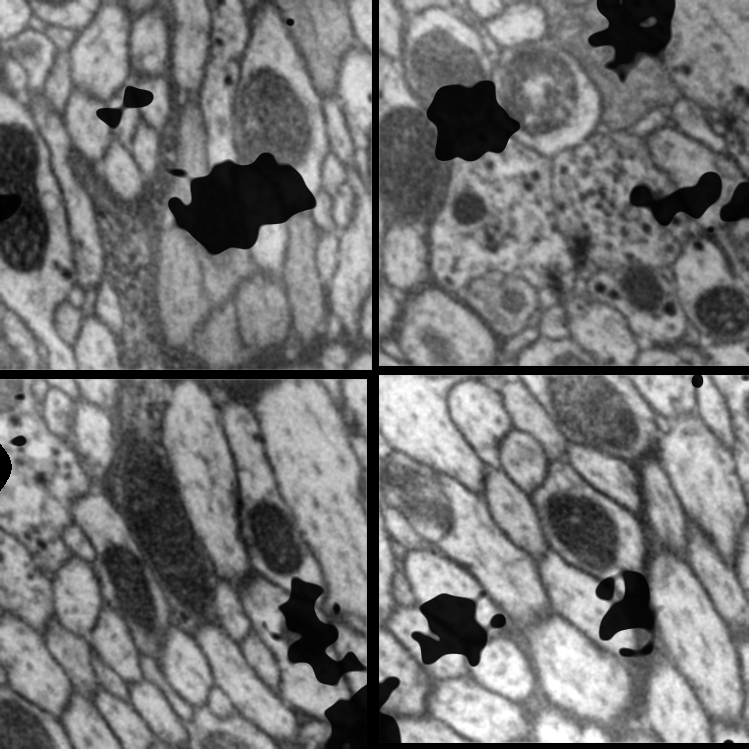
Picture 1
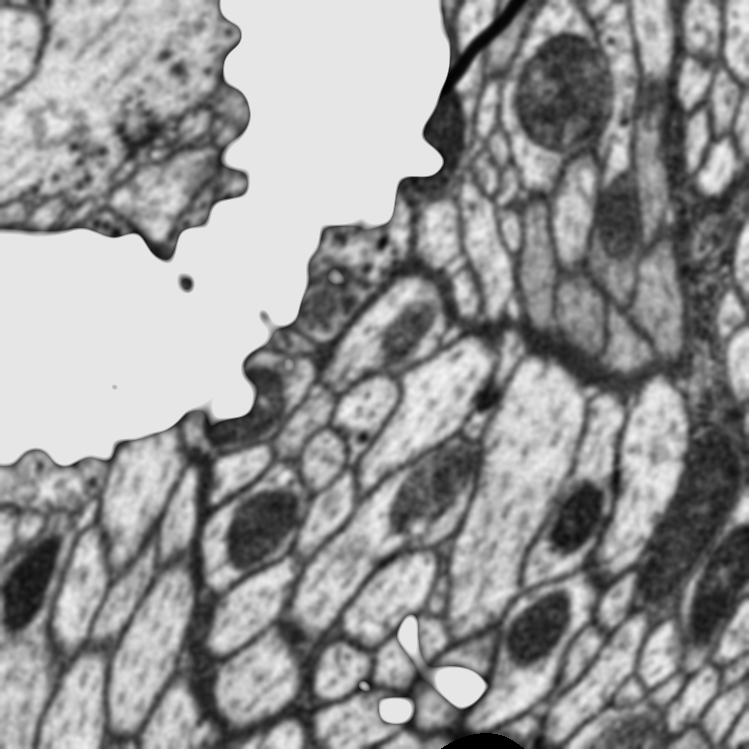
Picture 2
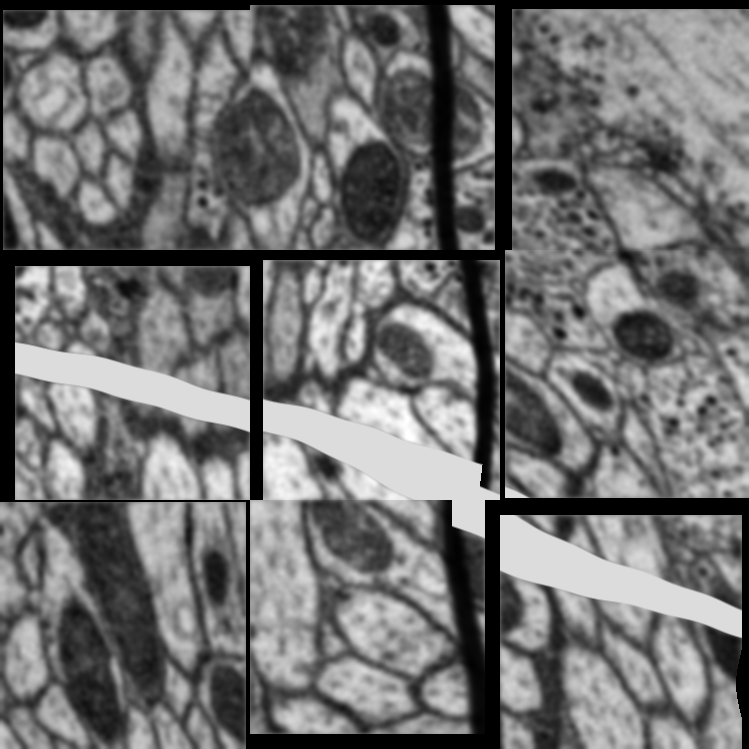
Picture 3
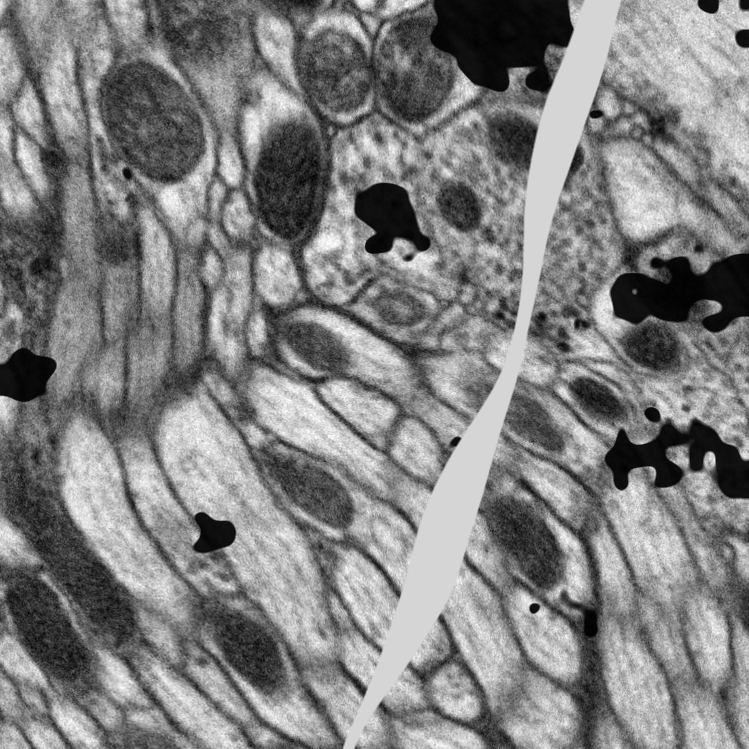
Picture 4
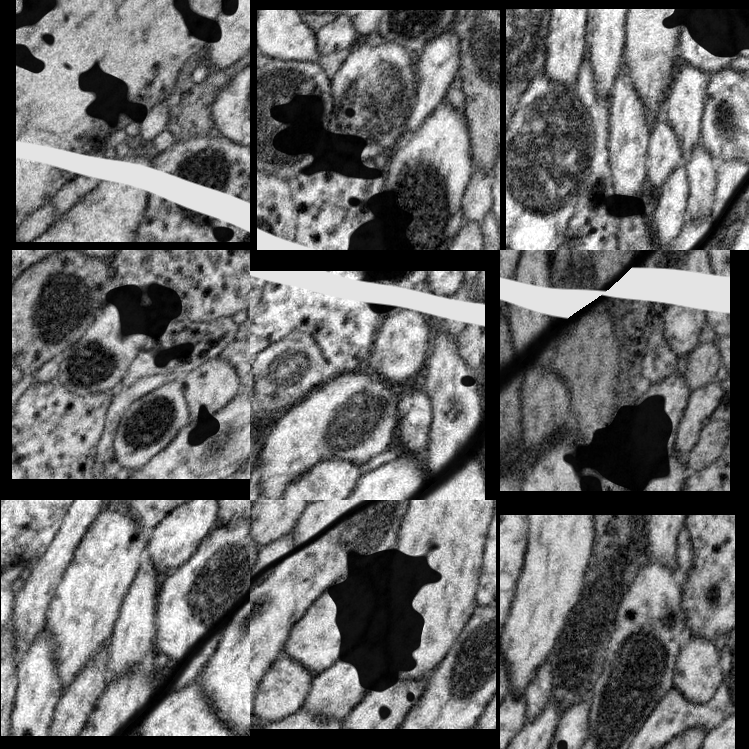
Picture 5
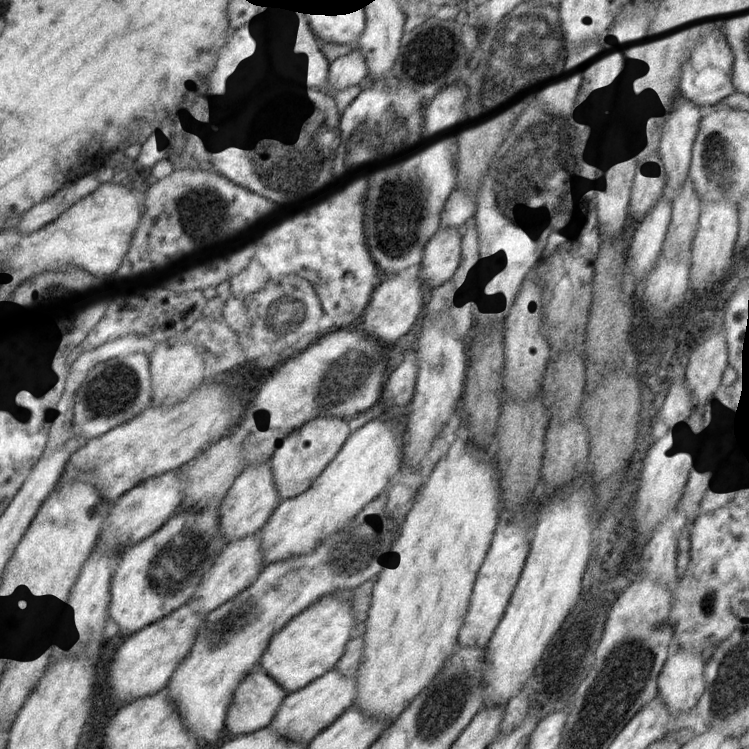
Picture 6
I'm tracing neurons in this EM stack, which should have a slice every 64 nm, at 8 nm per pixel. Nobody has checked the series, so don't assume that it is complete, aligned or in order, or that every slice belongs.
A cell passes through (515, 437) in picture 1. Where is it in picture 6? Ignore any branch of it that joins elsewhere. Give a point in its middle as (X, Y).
(253, 498)

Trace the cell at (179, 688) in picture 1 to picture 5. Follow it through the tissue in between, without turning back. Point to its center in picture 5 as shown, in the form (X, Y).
(573, 730)

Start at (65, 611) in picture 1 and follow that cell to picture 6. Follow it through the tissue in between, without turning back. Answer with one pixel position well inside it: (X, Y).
(682, 682)

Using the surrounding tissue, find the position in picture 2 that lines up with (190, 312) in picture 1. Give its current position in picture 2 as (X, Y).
(650, 307)

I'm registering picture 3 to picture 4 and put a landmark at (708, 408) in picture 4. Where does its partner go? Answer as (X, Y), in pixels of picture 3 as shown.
(704, 404)

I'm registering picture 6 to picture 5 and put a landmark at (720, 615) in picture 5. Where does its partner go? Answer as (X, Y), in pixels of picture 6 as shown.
(711, 624)

